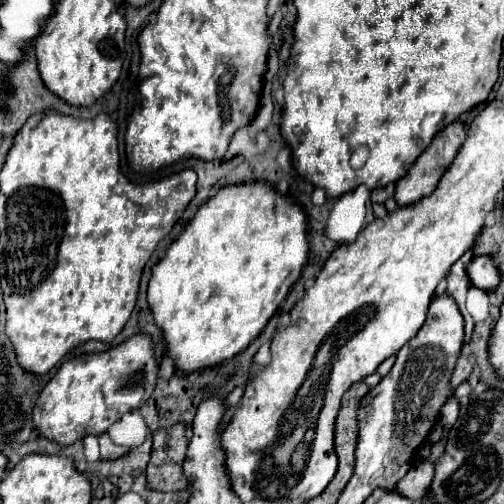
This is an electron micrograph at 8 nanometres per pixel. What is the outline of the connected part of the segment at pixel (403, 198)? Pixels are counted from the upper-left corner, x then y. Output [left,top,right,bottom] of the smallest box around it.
[395,122,467,208]

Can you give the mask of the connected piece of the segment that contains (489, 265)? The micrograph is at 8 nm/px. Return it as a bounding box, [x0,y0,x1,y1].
[467,256,499,290]

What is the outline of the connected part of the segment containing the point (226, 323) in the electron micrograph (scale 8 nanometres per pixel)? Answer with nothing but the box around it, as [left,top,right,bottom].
[147,182,307,372]

